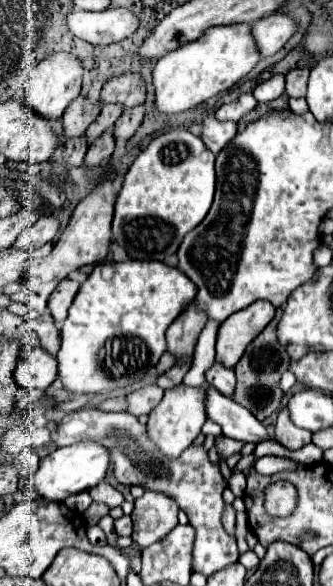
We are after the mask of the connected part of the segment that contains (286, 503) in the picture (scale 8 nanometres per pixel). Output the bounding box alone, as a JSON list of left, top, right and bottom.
[264,481,298,517]

